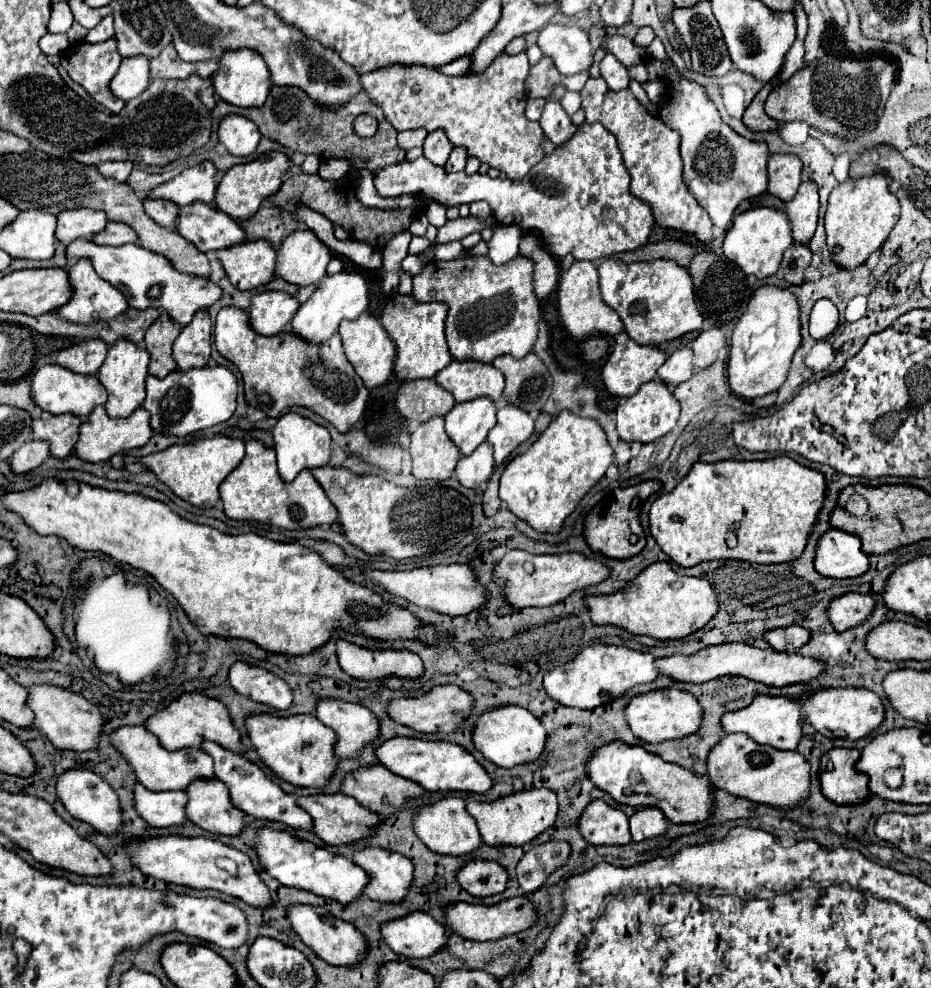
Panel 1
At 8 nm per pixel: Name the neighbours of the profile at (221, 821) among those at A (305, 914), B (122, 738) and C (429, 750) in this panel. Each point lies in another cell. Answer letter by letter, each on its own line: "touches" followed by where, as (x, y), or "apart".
A: apart
B: touches (196, 778)
C: apart

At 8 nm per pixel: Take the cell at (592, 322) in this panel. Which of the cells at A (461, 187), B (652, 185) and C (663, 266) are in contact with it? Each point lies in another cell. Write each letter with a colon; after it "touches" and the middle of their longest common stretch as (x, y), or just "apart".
A: touches (587, 260)
B: apart
C: touches (606, 302)

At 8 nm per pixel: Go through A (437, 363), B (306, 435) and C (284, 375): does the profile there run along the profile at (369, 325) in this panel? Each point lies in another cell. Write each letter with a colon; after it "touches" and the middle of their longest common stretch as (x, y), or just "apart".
A: touches (393, 344)
B: apart
C: touches (351, 363)

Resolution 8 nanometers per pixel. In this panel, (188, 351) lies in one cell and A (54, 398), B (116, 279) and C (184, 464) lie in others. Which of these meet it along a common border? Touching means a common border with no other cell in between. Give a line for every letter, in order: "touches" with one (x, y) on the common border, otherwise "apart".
A: apart
B: touches (193, 316)
C: apart

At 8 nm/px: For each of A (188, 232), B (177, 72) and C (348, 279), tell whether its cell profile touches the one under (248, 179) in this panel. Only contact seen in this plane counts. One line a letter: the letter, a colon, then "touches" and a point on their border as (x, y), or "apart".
A: touches (226, 213)
B: apart
C: apart

